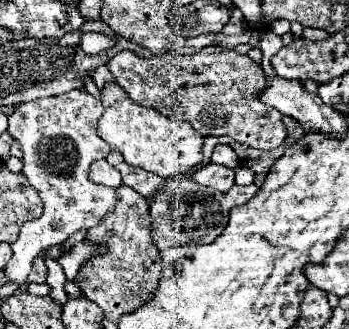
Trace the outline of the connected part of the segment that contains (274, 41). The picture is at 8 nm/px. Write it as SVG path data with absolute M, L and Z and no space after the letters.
M267 29L263 35L261 35L261 51L263 51L263 69L269 69L269 73L273 71L273 67L271 67L271 63L269 63L269 59L283 47L283 43L281 43L281 37L279 35L275 35L271 29Z

